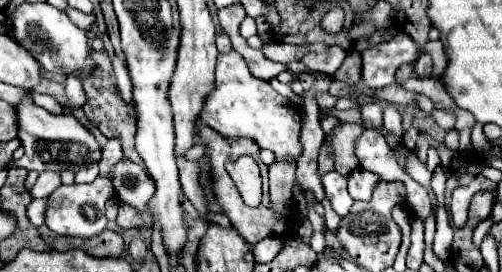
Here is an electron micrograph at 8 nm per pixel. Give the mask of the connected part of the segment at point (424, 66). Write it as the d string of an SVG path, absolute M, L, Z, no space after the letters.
M423 53L421 55L421 61L417 61L417 65L415 65L415 73L417 73L417 77L421 77L421 79L425 79L425 77L431 77L431 55L429 53Z

